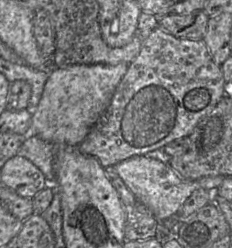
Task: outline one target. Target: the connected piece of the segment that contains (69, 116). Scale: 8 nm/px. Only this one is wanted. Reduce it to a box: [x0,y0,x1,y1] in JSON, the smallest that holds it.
[30,64,129,146]

